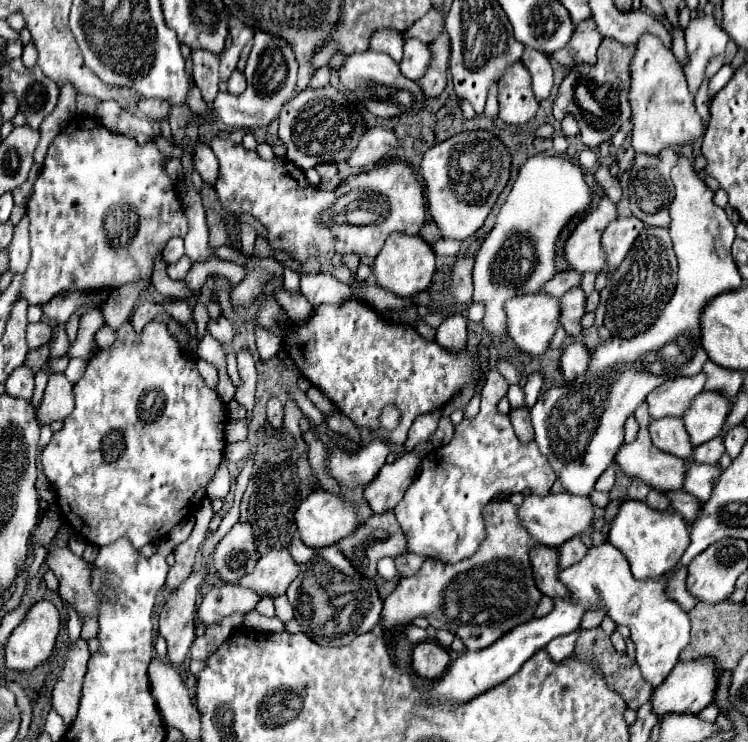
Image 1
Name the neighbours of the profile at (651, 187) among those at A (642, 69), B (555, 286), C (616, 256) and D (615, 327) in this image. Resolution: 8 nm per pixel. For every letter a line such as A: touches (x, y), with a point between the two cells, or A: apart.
A: touches (656, 153)
B: apart
C: touches (639, 219)
D: touches (656, 225)

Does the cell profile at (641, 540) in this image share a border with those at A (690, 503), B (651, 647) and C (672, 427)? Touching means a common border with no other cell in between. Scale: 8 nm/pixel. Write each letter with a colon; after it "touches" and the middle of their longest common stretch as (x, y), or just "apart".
A: touches (681, 515)
B: touches (629, 564)
C: apart

